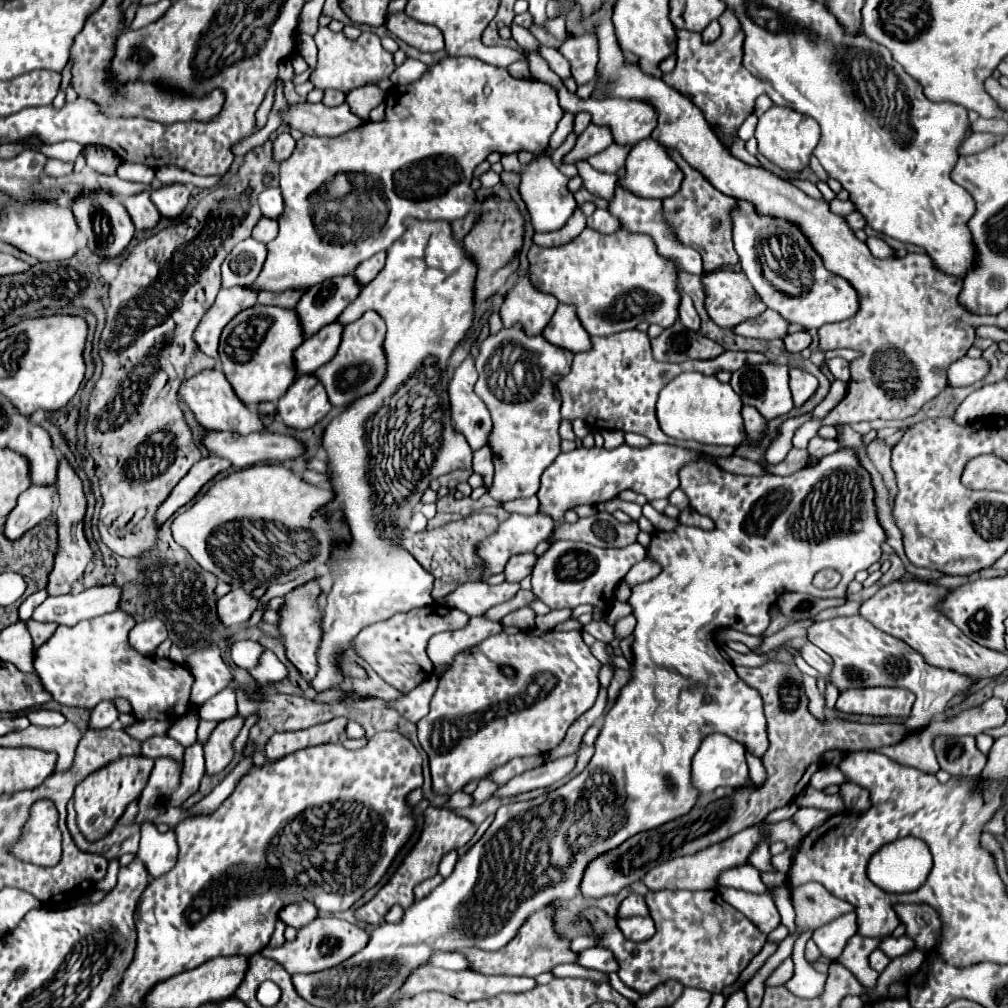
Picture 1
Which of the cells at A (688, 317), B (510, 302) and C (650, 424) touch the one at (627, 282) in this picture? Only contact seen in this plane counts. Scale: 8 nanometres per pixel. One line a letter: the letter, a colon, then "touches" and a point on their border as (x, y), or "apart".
A: touches (679, 306)
B: touches (541, 290)
C: touches (613, 334)

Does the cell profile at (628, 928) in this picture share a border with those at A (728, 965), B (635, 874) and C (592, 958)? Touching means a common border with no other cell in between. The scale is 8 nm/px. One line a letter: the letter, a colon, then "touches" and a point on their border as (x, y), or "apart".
A: touches (634, 940)
B: apart
C: apart

